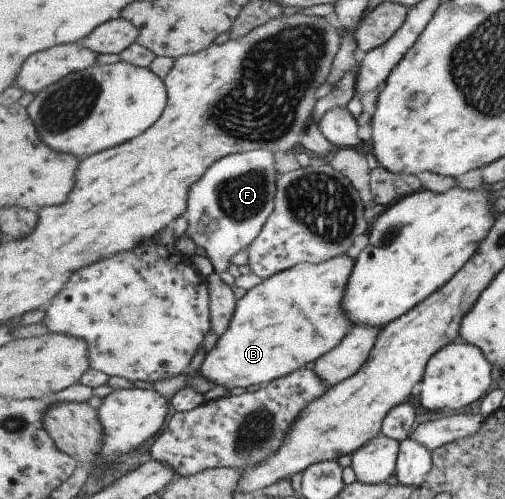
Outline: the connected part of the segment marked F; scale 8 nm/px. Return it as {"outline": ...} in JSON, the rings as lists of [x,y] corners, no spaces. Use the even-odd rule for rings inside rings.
{"outline":[[[266,149],[246,151],[230,155],[228,159],[220,159],[220,163],[216,163],[216,167],[210,167],[208,175],[204,175],[204,179],[200,179],[196,187],[192,187],[192,195],[188,197],[187,228],[179,237],[186,235],[196,246],[202,247],[218,274],[226,273],[232,259],[260,237],[264,225],[274,213],[278,175],[280,173],[276,169],[275,155]]]}

